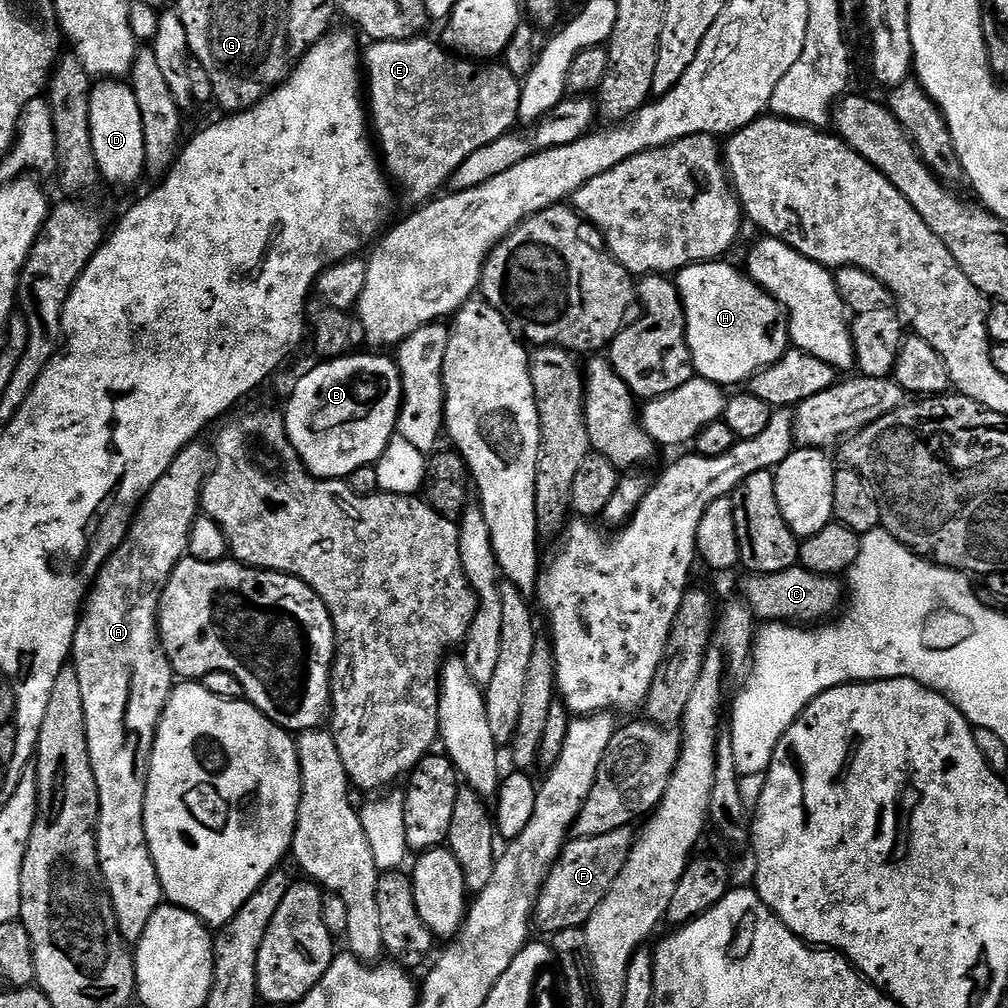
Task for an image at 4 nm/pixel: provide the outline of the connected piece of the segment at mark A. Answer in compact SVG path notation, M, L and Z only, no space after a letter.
M193 442L188 444L176 455L174 462L170 462L166 474L162 474L162 478L158 478L158 482L154 482L154 486L144 495L140 507L136 510L136 515L132 517L132 525L128 528L127 534L124 535L124 543L117 546L112 551L111 558L100 567L100 573L96 575L94 587L89 591L86 603L83 605L80 621L76 623L76 633L74 634L70 657L71 667L76 669L78 683L80 689L82 689L82 710L86 714L86 726L84 729L86 730L86 742L90 750L90 766L94 770L94 782L98 782L98 802L100 803L100 813L96 823L98 862L104 875L104 887L108 889L108 897L114 906L118 930L122 934L122 938L129 942L138 942L142 938L142 934L146 930L146 922L150 922L154 910L158 910L165 899L164 891L160 885L160 875L156 872L156 863L152 860L150 846L146 838L146 830L144 829L144 803L146 802L146 786L148 785L148 760L152 756L152 744L156 741L156 726L160 723L160 715L164 713L164 707L174 687L174 673L164 653L164 647L160 645L160 637L156 627L156 613L160 610L160 595L166 586L166 582L172 577L174 566L178 566L178 562L184 559L188 551L188 539L190 538L192 523L194 523L198 513L201 511L200 492L204 488L204 482L208 479L210 471L210 448L209 445L207 448L206 445L200 443Z

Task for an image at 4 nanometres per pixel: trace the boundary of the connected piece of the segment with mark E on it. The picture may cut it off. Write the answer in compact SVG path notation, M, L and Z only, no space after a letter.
M424 39L377 40L369 43L367 45L369 48L365 47L362 52L362 68L366 73L366 92L370 97L370 124L374 129L375 139L378 141L378 152L382 157L383 167L386 169L387 175L398 185L398 188L398 183L400 183L405 198L413 200L413 205L416 206L431 201L441 191L439 188L451 181L458 166L462 166L466 162L466 158L470 158L470 154L482 150L482 146L490 146L490 142L509 135L515 129L512 127L520 120L520 89L522 87L521 77L519 75L516 77L510 69L503 68L500 62L477 62L471 58L461 58L459 55L450 54L449 49L441 46L437 41L436 45L434 41Z

